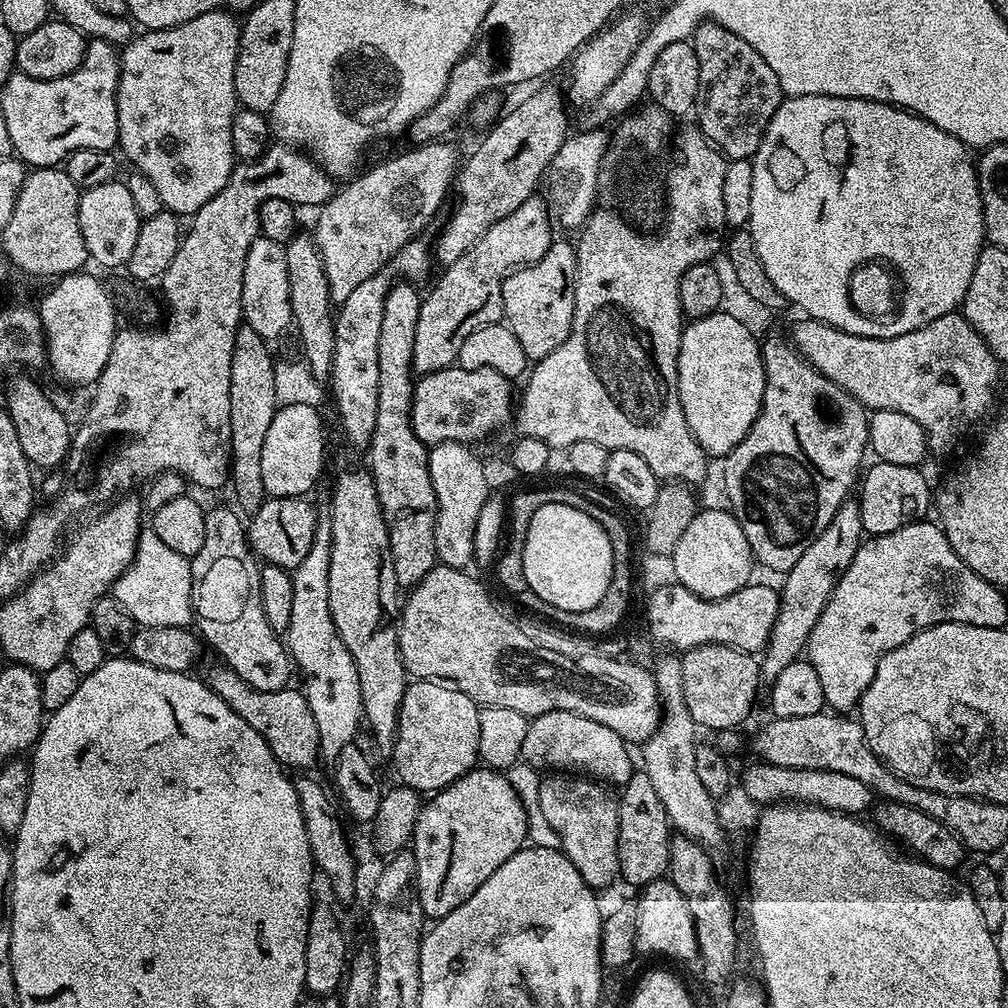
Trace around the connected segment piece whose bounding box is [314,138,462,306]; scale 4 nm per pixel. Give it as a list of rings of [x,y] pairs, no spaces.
[[[441,138],[431,144],[409,147],[409,152],[400,152],[374,165],[369,172],[353,175],[341,192],[333,191],[332,197],[320,205],[314,239],[316,249],[324,257],[333,305],[344,304],[350,298],[350,290],[362,286],[402,246],[417,239],[432,215],[443,206],[444,195],[453,187],[462,160],[459,150],[448,142]]]

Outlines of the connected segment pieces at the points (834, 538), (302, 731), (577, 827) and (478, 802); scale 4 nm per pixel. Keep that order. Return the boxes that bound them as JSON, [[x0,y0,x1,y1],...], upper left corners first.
[[759,498,865,685],[206,662,321,770],[538,774,620,890],[410,766,527,918]]

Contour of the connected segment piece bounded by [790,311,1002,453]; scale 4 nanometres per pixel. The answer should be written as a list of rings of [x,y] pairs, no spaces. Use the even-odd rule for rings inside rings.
[[[959,311],[946,314],[942,318],[934,318],[934,322],[926,322],[926,326],[922,326],[918,330],[910,330],[910,334],[898,334],[898,338],[862,338],[858,334],[846,334],[842,330],[834,330],[834,326],[826,326],[817,320],[800,318],[800,321],[792,328],[790,343],[803,356],[807,364],[814,366],[814,370],[818,370],[826,378],[830,378],[830,382],[842,386],[842,390],[846,390],[854,398],[858,398],[858,402],[865,408],[878,412],[894,410],[898,414],[906,414],[906,418],[914,418],[914,422],[918,422],[918,426],[922,426],[922,430],[928,435],[928,447],[933,453],[935,451],[944,452],[947,448],[954,447],[956,436],[970,431],[991,410],[992,403],[996,400],[996,387],[1000,384],[1000,371],[1002,371],[1000,361],[989,350],[986,342],[978,334],[978,330],[974,330],[974,326],[970,326],[970,322]]]

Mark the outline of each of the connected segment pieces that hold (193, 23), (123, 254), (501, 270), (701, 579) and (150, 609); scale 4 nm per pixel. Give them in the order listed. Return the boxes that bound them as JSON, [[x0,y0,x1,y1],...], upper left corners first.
[[116,10,241,218],[78,178,140,269],[412,194,554,373],[672,508,754,600],[111,530,194,628]]

